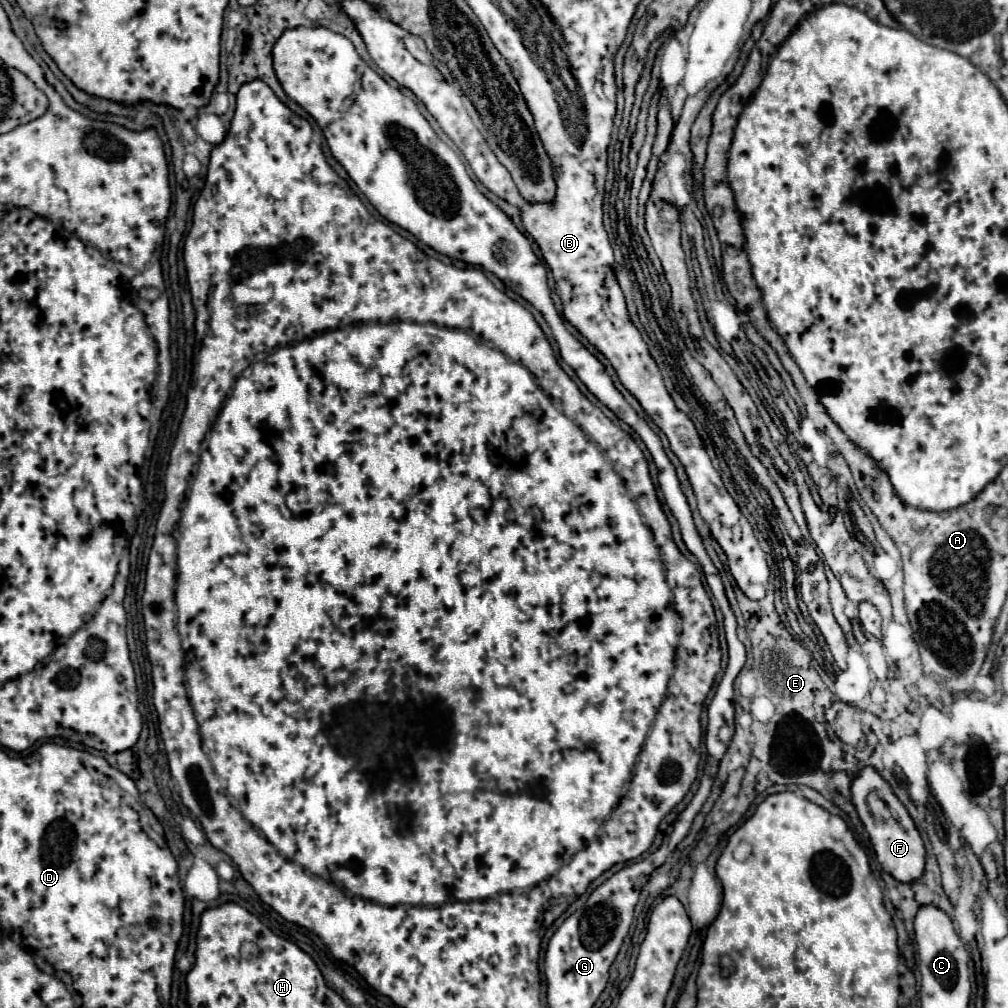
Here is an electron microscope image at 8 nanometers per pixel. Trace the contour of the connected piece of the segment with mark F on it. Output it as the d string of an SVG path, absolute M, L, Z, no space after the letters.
M865 767L853 781L851 793L853 793L853 805L857 807L859 817L871 837L881 867L901 883L913 883L921 879L925 869L925 845L913 819L909 817L903 803L895 797L889 783L875 769Z

